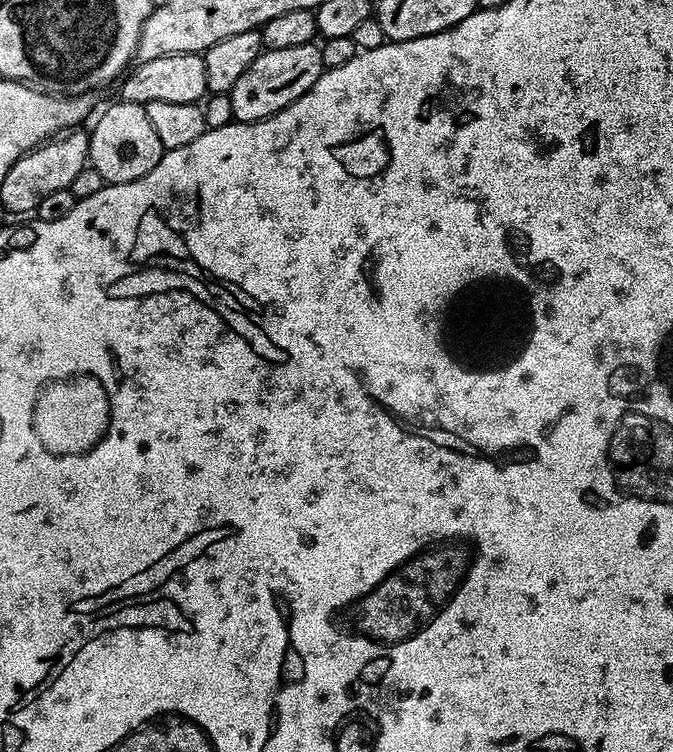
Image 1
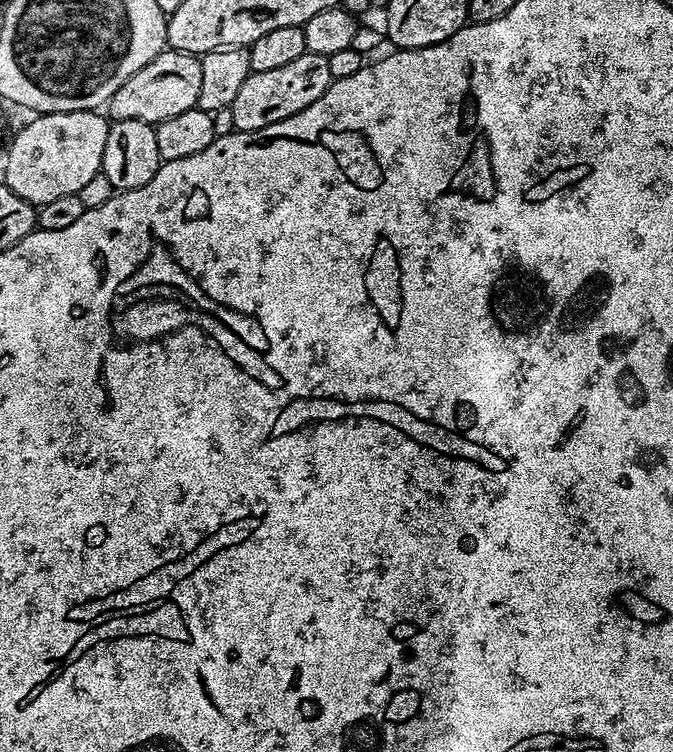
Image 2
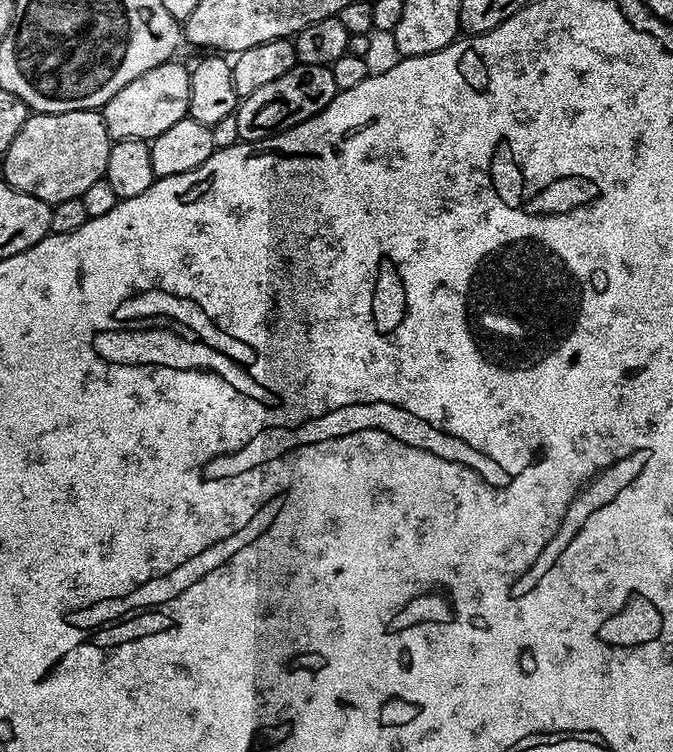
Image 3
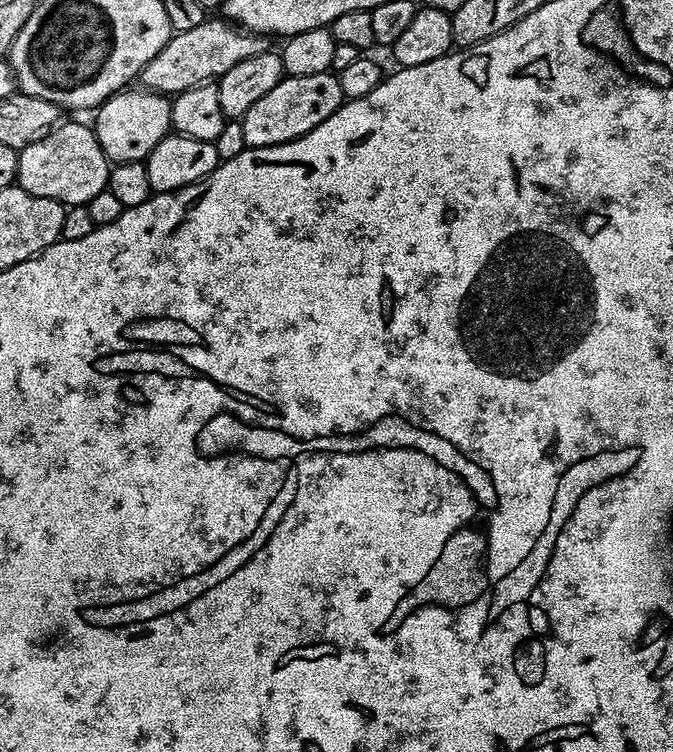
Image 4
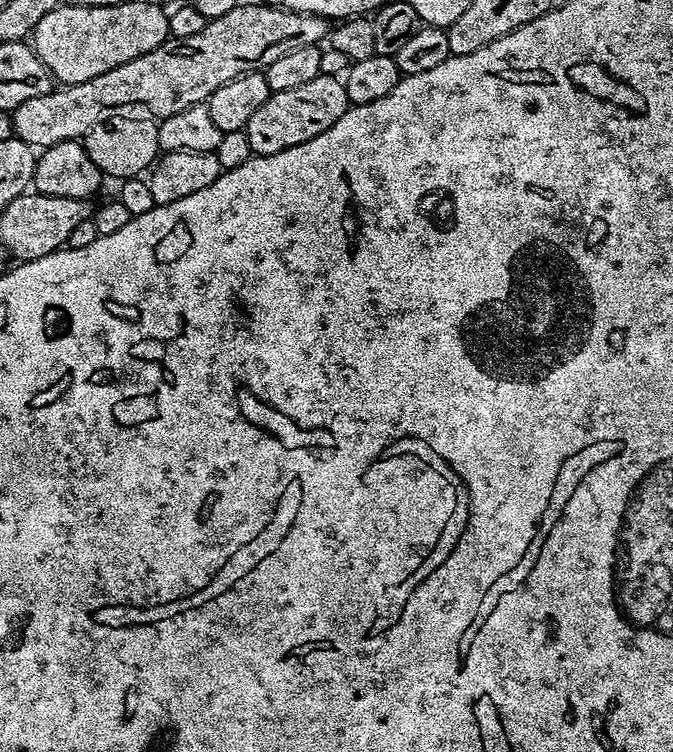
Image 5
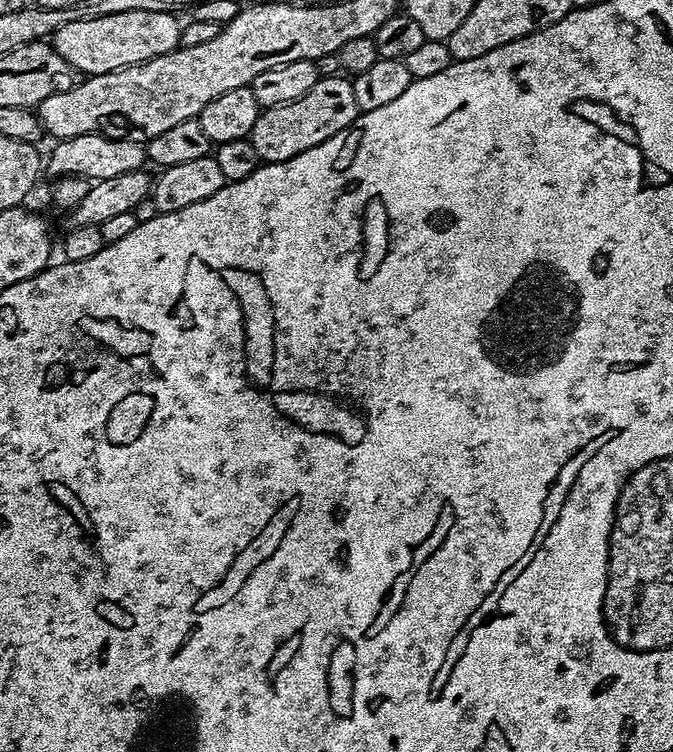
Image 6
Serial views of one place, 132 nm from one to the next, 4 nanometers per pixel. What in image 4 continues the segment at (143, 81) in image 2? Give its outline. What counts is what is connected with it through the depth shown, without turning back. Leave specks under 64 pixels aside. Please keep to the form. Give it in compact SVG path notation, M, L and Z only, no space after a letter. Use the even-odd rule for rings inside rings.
M136 86L131 90L114 93L95 109L94 116L98 146L102 146L102 154L106 154L108 161L112 164L143 162L148 159L150 150L154 150L154 146L158 146L158 142L169 135L172 126L172 101L163 92L150 92Z

